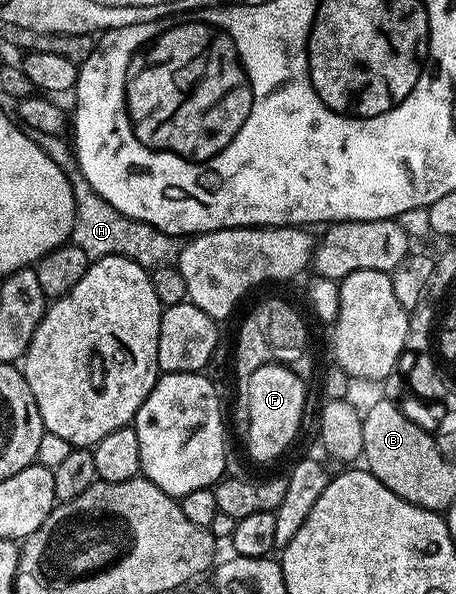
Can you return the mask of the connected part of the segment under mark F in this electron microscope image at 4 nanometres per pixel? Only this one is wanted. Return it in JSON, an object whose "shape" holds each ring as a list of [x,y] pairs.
{"shape":[[[269,362],[250,374],[246,381],[248,387],[248,452],[264,464],[267,460],[276,460],[292,444],[292,439],[300,432],[300,419],[304,416],[304,384],[298,374],[294,374],[284,364]]]}

